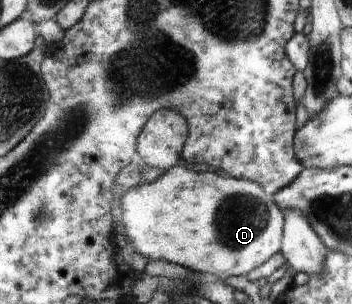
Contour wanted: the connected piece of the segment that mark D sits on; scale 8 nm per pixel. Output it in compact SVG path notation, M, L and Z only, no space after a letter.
M183 165L172 166L148 184L135 186L121 198L122 222L129 247L135 255L179 264L197 272L209 272L221 281L231 276L246 276L265 264L281 248L283 214L271 196L250 180L219 176L215 172L194 172Z

